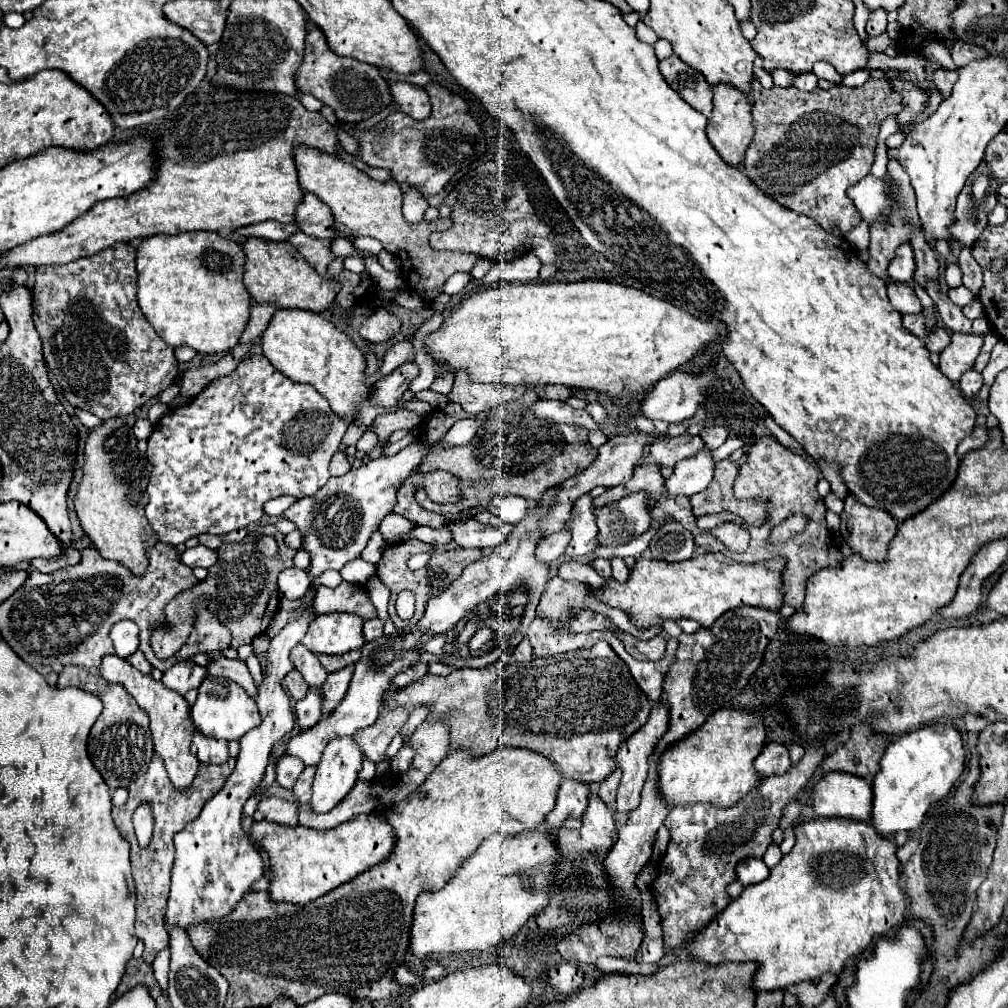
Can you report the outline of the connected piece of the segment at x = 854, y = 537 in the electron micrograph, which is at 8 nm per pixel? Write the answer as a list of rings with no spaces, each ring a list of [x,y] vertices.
[[[848,494],[840,518],[840,532],[852,552],[868,562],[886,562],[888,544],[898,532],[898,524],[892,520],[892,516],[888,516],[888,512],[866,508]]]

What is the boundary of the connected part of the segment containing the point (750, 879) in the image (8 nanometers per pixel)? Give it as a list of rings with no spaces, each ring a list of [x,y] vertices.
[[[748,858],[736,866],[736,874],[744,886],[750,886],[766,880],[770,876],[770,868],[764,864],[762,858]]]

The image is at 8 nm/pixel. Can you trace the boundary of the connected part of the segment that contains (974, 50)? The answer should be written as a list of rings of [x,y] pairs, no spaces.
[[[960,42],[960,44],[954,44],[954,46],[952,46],[952,60],[954,60],[954,64],[956,64],[958,68],[966,66],[968,62],[972,62],[972,60],[976,60],[976,58],[984,58],[986,54],[988,54],[988,52],[984,52],[984,48],[974,46],[974,44],[964,44],[964,42]]]

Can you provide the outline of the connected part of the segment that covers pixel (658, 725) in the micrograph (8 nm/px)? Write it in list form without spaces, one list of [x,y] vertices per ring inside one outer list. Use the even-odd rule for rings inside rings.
[[[658,706],[656,710],[650,712],[648,722],[638,732],[634,732],[628,740],[624,740],[624,744],[620,744],[620,750],[616,754],[616,764],[622,770],[622,780],[616,794],[616,812],[620,816],[632,812],[640,804],[640,792],[648,772],[648,756],[654,752],[654,746],[660,740],[660,736],[666,732],[666,728],[668,728],[668,710],[664,706]]]

